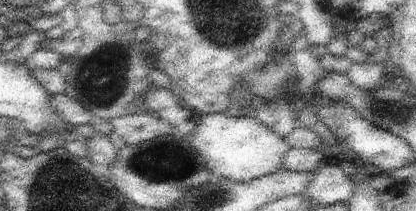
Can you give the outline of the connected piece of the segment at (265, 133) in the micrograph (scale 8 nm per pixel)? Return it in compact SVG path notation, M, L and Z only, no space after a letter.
M225 112L204 115L190 141L214 175L241 183L252 182L284 169L287 154L292 148L286 138L277 135L254 115L230 116Z

